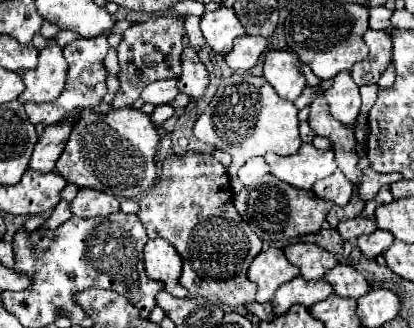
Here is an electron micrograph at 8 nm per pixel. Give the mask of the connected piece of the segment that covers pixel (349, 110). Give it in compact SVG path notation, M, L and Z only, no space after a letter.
M342 72L334 78L334 84L326 90L330 114L342 124L354 124L360 112L360 94L350 72Z

